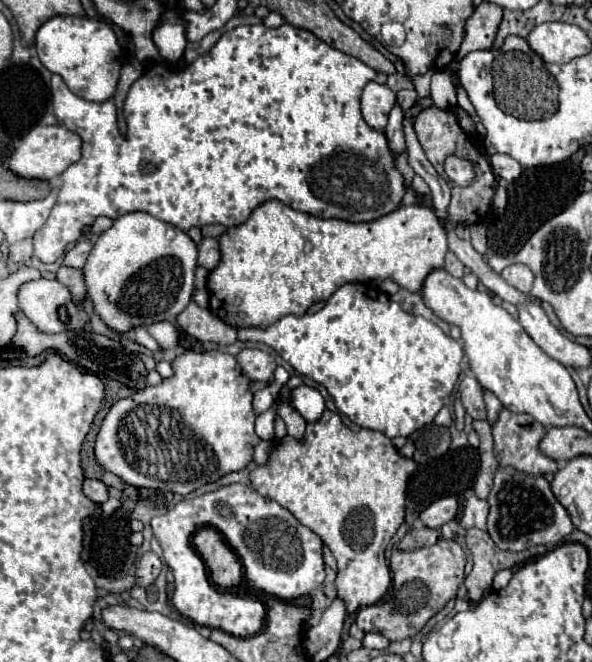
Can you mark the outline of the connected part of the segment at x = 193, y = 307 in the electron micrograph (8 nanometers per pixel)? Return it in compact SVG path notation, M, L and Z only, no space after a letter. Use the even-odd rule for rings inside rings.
M194 301L178 315L178 325L198 341L214 341L220 345L230 345L236 341L236 329L226 325L220 317L210 313L210 309L198 307Z

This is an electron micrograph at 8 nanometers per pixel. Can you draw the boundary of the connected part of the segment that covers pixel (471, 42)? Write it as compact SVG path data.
M482 1L474 9L472 17L466 21L466 37L464 37L464 43L458 49L454 61L450 63L450 69L454 69L456 61L466 57L470 51L488 49L496 37L500 19L502 19L502 7L488 3L488 1Z

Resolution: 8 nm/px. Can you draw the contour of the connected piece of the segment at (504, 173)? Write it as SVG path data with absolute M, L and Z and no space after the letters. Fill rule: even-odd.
M492 155L490 165L492 165L494 173L504 181L514 181L522 173L520 163L516 159L512 159L510 155Z

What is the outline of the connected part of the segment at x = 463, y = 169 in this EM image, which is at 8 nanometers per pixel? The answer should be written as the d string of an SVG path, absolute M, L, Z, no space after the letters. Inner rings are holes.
M450 155L446 159L446 175L450 177L452 183L456 183L460 187L468 187L476 179L476 169L474 169L472 161Z

